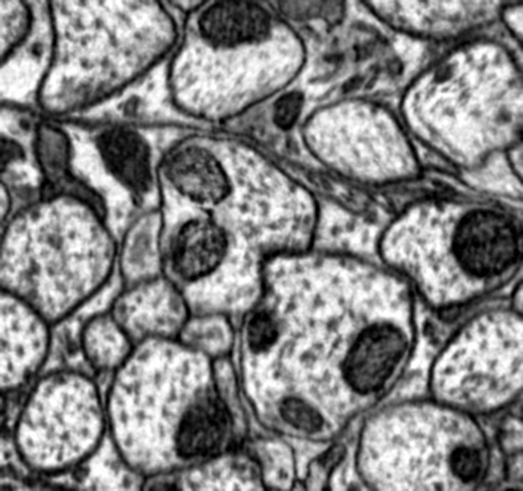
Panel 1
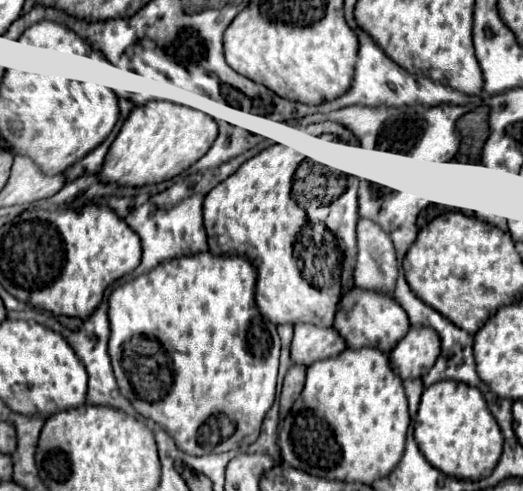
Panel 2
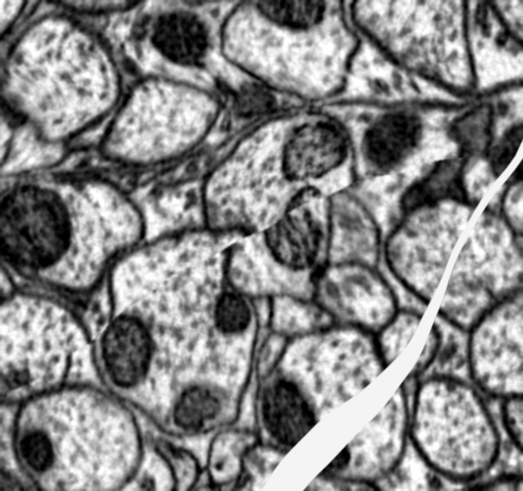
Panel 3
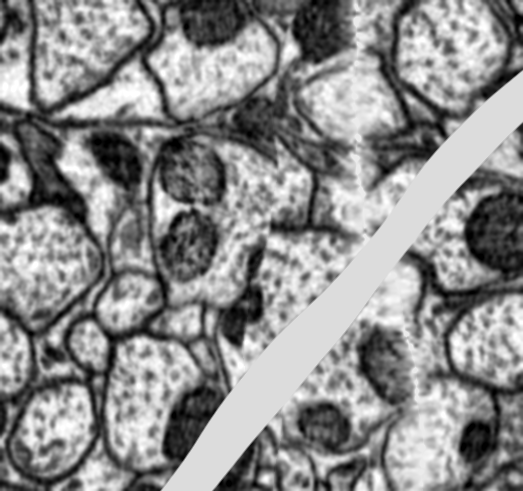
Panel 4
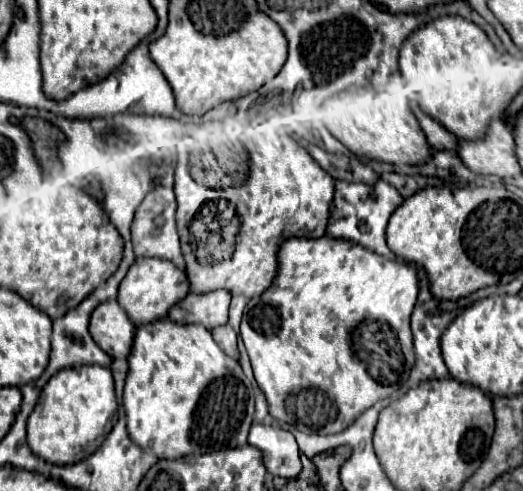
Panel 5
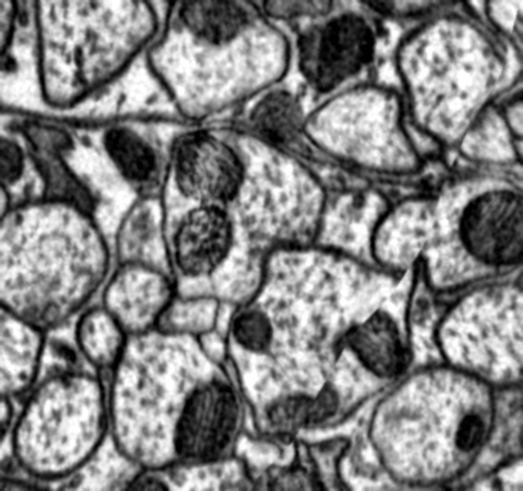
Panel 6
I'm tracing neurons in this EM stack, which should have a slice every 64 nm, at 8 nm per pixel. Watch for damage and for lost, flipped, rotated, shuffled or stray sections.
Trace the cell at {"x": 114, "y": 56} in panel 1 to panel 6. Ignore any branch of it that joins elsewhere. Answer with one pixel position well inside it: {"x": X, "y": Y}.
{"x": 91, "y": 20}

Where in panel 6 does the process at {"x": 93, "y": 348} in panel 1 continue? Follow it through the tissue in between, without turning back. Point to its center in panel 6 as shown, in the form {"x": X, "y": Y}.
{"x": 102, "y": 338}

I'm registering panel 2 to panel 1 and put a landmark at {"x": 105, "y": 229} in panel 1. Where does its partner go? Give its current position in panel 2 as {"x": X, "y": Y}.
{"x": 413, "y": 244}

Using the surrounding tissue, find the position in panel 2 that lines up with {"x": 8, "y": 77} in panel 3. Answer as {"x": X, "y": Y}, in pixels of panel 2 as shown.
{"x": 2, "y": 100}

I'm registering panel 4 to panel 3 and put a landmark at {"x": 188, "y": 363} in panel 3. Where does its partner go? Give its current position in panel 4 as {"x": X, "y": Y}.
{"x": 326, "y": 385}

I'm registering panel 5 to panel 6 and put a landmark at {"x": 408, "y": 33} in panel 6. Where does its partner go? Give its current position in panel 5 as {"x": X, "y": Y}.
{"x": 405, "y": 25}

